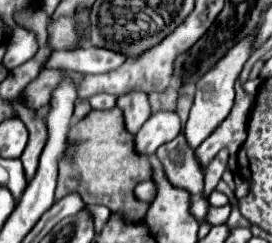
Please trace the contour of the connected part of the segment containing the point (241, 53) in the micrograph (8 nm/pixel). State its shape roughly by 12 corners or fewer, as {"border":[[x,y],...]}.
{"border":[[256,30],[198,82],[184,126],[196,150],[230,114]]}

